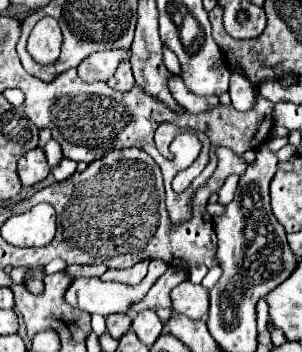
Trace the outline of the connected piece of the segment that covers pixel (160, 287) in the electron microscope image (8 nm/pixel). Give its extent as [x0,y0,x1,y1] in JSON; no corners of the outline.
[129,267,185,317]

